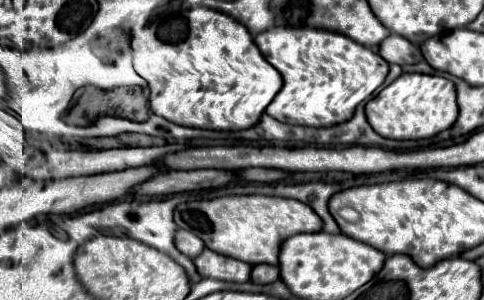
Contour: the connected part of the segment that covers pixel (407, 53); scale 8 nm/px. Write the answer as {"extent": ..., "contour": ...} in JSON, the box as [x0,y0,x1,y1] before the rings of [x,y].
{"extent":[380,35,422,65],"contour":[[[388,35],[382,43],[380,43],[380,55],[388,61],[388,63],[396,63],[396,65],[406,65],[406,61],[410,59],[410,63],[420,63],[422,61],[422,53],[416,45],[412,45],[408,39],[402,39],[400,35]]]}

